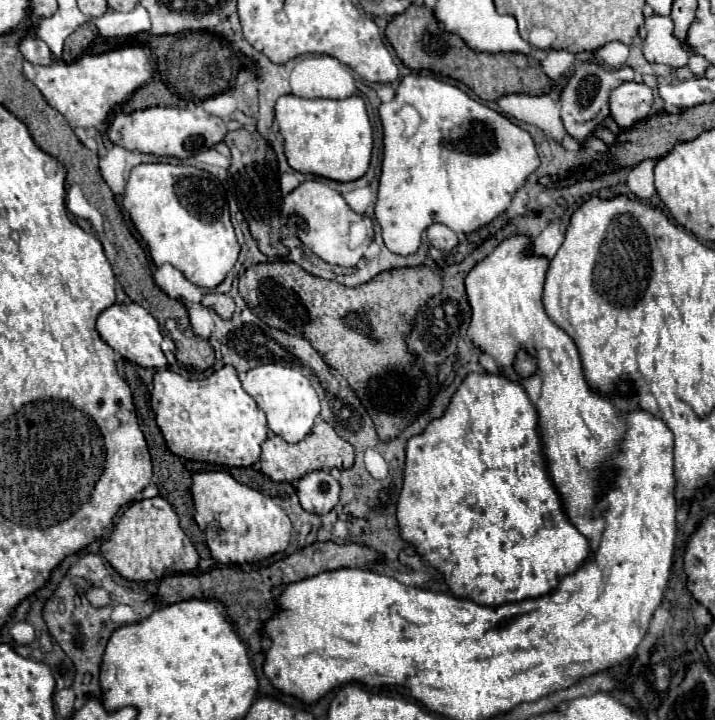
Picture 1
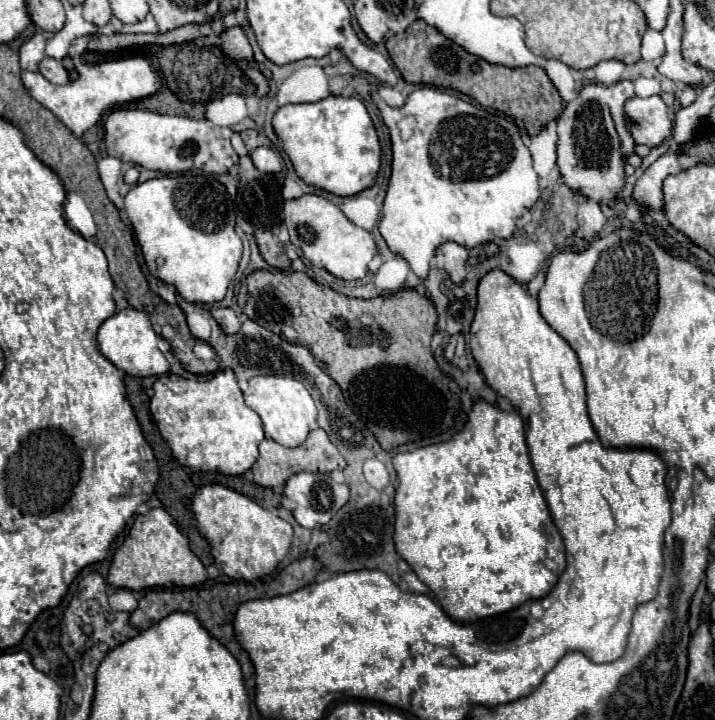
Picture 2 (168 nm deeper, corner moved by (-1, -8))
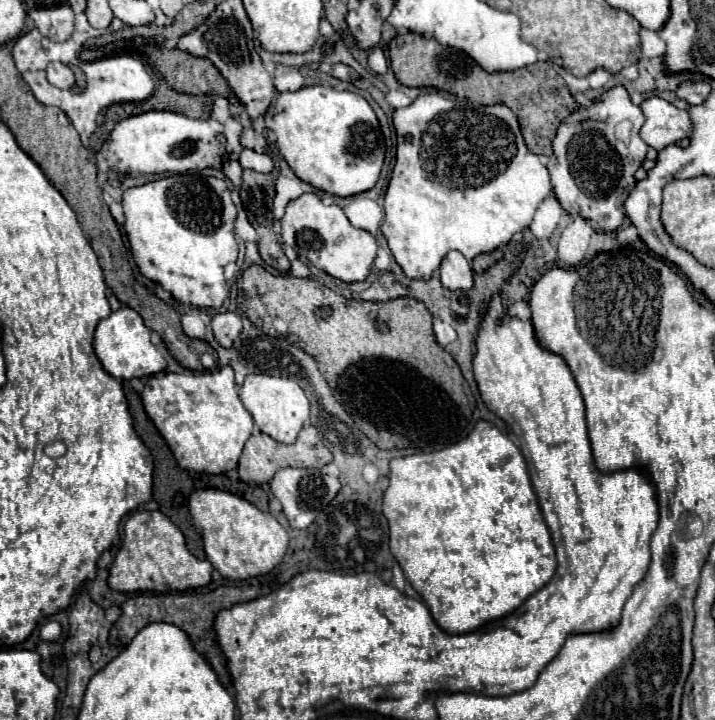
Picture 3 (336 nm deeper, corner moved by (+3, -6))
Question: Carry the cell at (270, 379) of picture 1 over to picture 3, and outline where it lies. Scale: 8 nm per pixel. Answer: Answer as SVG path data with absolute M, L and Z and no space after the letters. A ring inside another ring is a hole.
M250 373L240 387L240 401L248 409L260 431L284 445L296 441L302 425L312 415L312 403L308 399L308 393L302 391L300 383L294 381L290 375L274 377L267 373Z

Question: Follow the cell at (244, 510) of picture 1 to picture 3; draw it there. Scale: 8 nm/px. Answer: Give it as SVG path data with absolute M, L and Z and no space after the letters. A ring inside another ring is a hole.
M198 489L188 498L188 507L194 519L196 531L204 539L206 559L212 567L226 579L248 579L270 573L284 557L289 545L288 520L281 514L278 517L264 512L248 503L242 497L236 497L220 489Z

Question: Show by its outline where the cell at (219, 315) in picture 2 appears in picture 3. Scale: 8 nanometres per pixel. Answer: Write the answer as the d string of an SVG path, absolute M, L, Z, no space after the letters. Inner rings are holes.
M218 313L212 317L212 331L214 331L214 337L216 341L222 345L222 347L230 347L232 341L240 335L242 331L242 319L238 313Z

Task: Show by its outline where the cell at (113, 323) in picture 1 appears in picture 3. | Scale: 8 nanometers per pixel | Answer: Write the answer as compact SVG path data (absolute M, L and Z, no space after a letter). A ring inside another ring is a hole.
M120 307L118 311L110 313L110 317L98 323L94 335L94 351L102 367L116 379L150 377L166 369L166 359L150 341L150 329L144 325L142 317L130 307Z

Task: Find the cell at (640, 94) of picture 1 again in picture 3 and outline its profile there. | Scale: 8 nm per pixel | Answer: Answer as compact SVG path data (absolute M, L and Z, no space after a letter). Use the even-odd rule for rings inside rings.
M662 97L644 99L640 109L646 117L646 123L640 129L640 137L646 145L654 147L656 151L676 143L682 137L690 137L692 121L688 113L676 109L672 103L664 101Z

